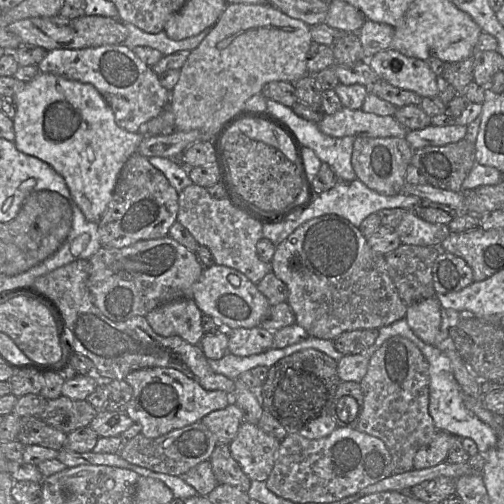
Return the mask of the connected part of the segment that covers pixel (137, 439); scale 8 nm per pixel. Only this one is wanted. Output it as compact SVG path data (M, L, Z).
M198 421L157 438L147 438L140 433L121 447L119 455L131 464L154 472L183 476L199 463L209 460L216 445L214 435L202 421Z

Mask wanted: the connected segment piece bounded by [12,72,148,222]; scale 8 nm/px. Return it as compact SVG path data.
M39 72L32 80L26 82L21 90L19 90L13 97L16 107L16 113L12 119L15 132L15 139L13 142L16 148L25 154L35 156L40 160L48 163L58 174L64 178L73 200L81 209L85 218L92 222L98 222L105 213L108 204L112 199L118 177L124 164L131 155L138 151L138 147L141 141L148 135L142 135L138 132L129 132L118 126L115 122L115 116L110 105L106 102L100 92L92 84L89 83L69 80L63 76L52 73Z

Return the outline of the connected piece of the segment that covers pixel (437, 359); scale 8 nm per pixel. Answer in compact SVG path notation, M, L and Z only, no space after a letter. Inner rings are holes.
M405 318L397 320L388 326L379 328L375 342L365 348L365 353L372 355L387 339L392 336L402 336L413 342L422 352L429 364L429 406L428 411L438 431L445 431L454 436L472 439L479 453L486 453L497 444L497 435L493 429L482 422L464 405L464 392L455 380L451 362L448 356L439 348L427 344L417 337L409 327Z

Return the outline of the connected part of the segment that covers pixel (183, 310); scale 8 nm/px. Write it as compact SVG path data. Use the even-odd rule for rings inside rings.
M183 297L161 304L145 317L160 336L180 336L190 344L199 345L204 331L202 311L192 297Z

